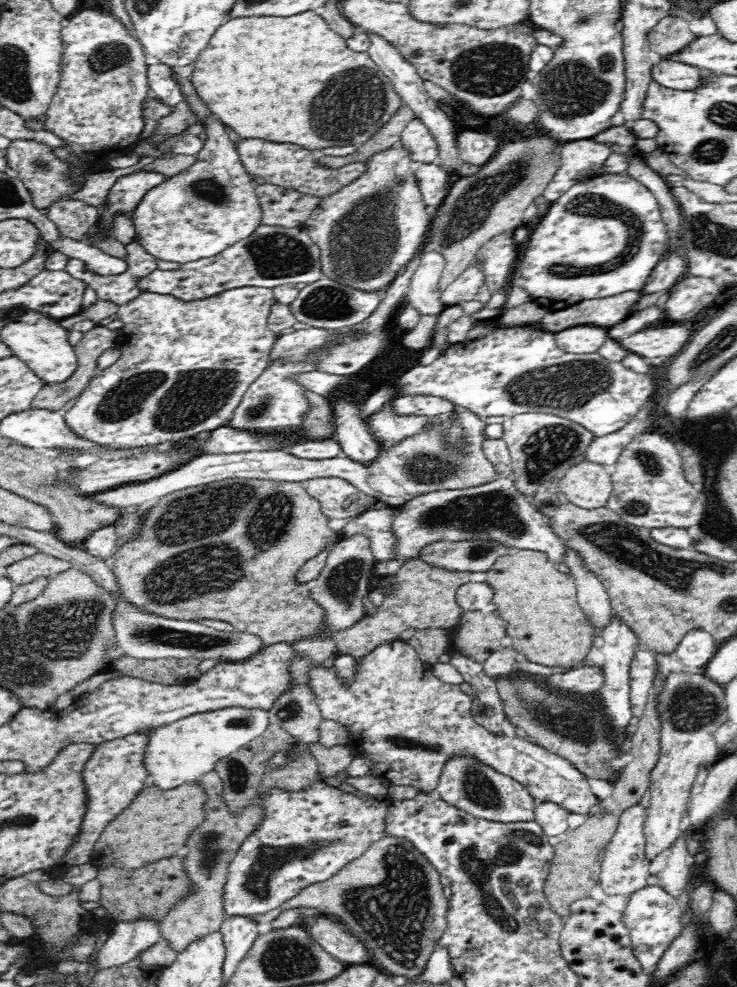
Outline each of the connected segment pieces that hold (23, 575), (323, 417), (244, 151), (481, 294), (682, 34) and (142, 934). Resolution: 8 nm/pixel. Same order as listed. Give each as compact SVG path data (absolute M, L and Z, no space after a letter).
M38 552L7 566L5 575L14 586L22 586L22 584L28 584L28 582L32 582L36 578L42 578L42 576L49 579L70 567L72 567L72 564L67 560Z
M308 390L306 398L310 402L310 410L302 416L304 417L303 438L306 441L334 438L335 426L330 399Z
M233 137L236 150L246 170L257 181L290 188L302 194L317 196L319 200L332 196L334 192L340 192L340 188L348 186L352 180L360 178L366 172L366 163L352 163L342 168L324 168L315 161L313 151L306 150L297 144L284 142L272 142L260 138Z
M475 260L454 282L441 291L441 302L448 306L456 306L461 302L478 300L481 304L490 300L492 292L486 286L481 262Z
M666 15L662 20L658 21L658 24L648 32L648 43L653 50L656 58L665 58L670 55L674 55L679 50L682 50L685 46L688 46L697 36L690 31L688 21L674 15Z
M151 918L132 922L116 920L113 932L98 951L96 970L106 970L110 966L120 966L138 959L140 953L160 940L163 940L160 923Z

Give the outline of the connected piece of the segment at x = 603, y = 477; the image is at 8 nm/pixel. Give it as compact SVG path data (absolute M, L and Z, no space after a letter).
M582 461L568 469L565 476L557 480L558 490L580 508L592 510L606 507L613 488L611 476L602 465Z

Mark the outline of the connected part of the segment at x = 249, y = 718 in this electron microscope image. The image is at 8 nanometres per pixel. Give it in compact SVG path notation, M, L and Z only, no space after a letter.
M226 707L201 712L157 728L149 736L144 752L144 767L149 783L165 791L180 784L194 784L215 770L215 764L224 757L254 741L268 728L268 711L262 708Z

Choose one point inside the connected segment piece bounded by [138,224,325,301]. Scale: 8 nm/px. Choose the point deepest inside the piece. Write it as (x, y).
(271, 256)

